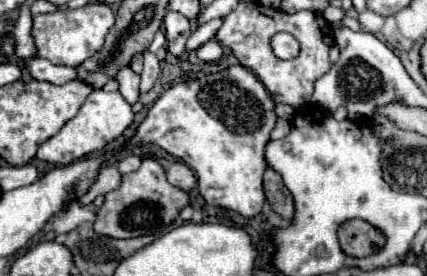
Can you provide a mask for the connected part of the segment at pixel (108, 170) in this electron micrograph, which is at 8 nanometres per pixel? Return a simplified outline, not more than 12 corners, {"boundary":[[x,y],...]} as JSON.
{"boundary":[[114,164],[98,170],[90,190],[72,202],[92,204],[100,194],[120,186],[120,172]]}

